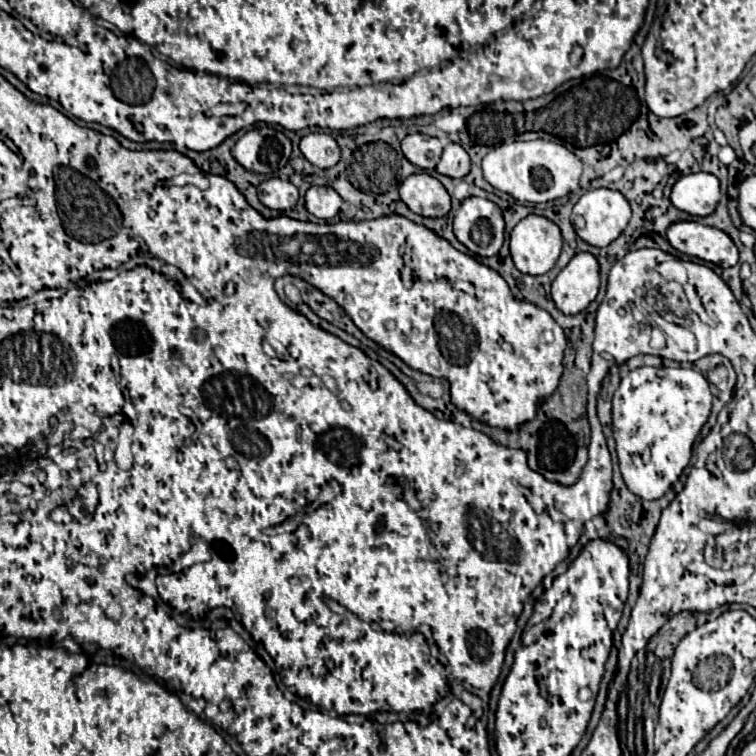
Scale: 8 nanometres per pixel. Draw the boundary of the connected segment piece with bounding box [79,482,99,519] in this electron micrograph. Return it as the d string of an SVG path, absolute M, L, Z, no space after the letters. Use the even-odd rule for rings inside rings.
M93 482L83 484L83 486L81 486L81 490L79 490L79 498L88 502L89 514L87 519L91 518L94 514L93 510L95 510L97 504L99 504L99 492L97 492L95 484L93 484Z

